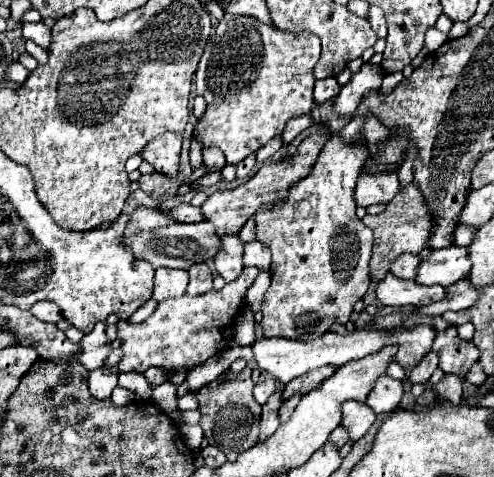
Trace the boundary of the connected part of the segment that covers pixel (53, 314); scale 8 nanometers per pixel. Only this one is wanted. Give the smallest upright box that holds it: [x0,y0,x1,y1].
[31,300,61,324]

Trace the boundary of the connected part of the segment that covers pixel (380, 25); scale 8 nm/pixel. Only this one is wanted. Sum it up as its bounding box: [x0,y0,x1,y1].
[367,6,387,38]

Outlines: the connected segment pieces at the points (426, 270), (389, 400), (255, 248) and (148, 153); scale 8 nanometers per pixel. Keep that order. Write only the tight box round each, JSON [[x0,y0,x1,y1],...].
[[417,246,471,286],[367,376,403,414],[243,240,271,270],[141,132,181,178]]

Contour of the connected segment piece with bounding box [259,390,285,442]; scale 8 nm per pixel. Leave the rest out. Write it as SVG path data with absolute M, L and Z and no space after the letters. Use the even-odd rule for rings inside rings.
M277 390L271 394L271 398L263 404L263 412L261 412L261 434L259 434L259 442L269 438L277 426L281 424L279 422L279 408L283 406L283 390Z

